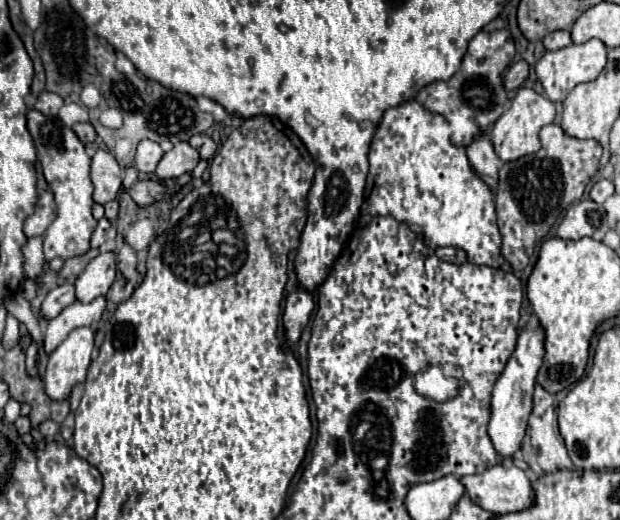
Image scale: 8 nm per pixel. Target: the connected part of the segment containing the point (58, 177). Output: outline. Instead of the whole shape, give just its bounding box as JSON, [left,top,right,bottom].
[27,109,97,261]

